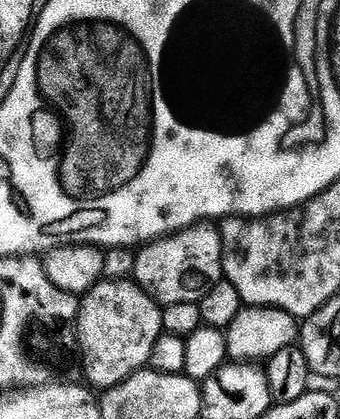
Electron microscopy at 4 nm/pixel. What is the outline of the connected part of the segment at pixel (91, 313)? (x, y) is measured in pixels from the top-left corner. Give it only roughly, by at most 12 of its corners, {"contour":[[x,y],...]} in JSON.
{"contour":[[131,278],[83,296],[91,386],[149,366],[162,307]]}

